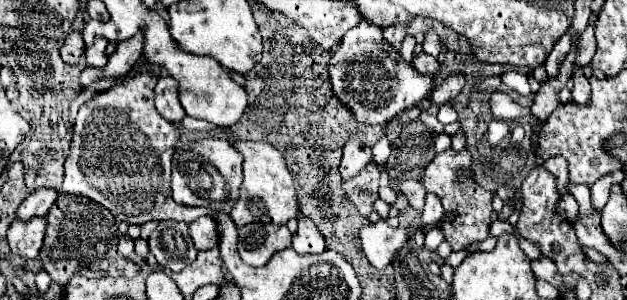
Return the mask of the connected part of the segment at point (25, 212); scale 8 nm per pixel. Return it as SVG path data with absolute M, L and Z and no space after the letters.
M38 188L20 204L16 218L28 220L32 216L46 216L50 206L56 202L56 198L58 198L58 192L54 188Z

